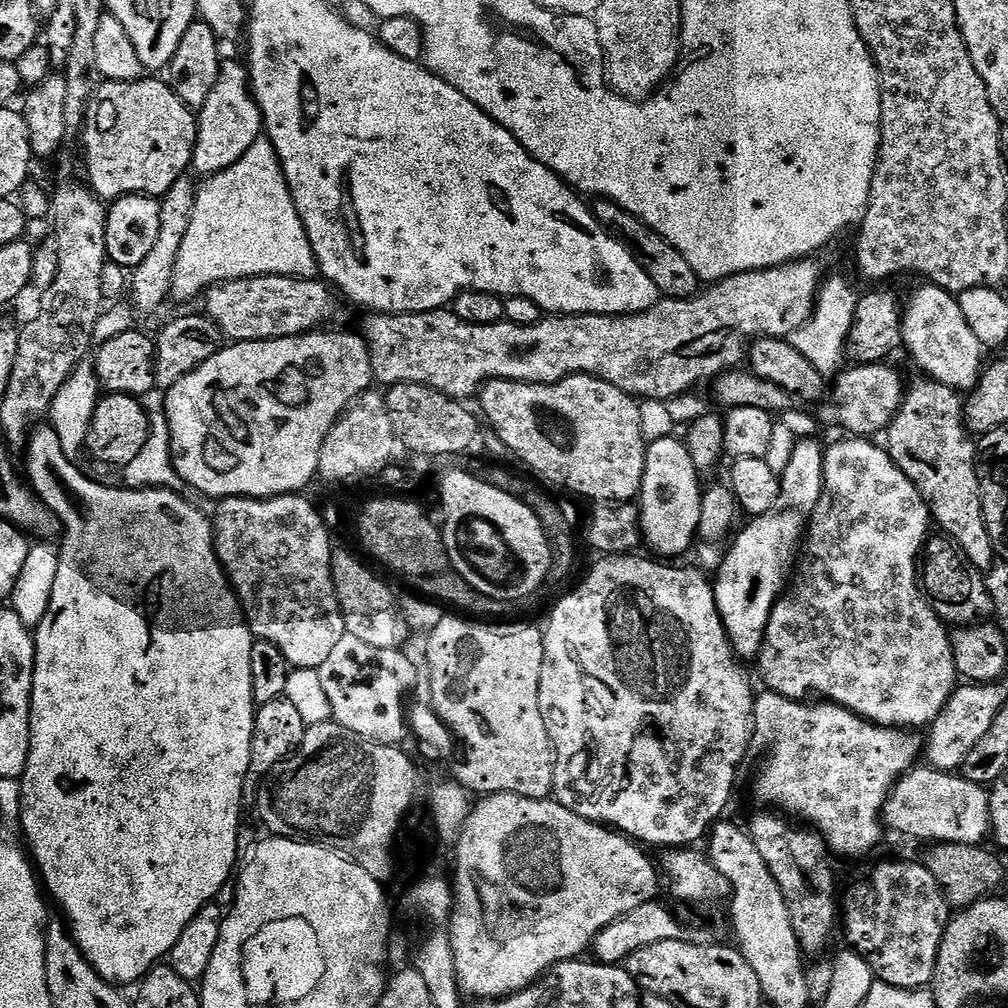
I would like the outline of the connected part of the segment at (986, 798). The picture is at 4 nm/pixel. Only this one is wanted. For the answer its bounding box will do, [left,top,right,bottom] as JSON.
[882,766,991,845]

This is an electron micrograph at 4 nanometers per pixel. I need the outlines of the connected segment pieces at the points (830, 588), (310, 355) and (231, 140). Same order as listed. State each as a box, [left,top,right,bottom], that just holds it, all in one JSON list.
[[758,438,958,730],[162,330,373,498],[191,59,262,177]]

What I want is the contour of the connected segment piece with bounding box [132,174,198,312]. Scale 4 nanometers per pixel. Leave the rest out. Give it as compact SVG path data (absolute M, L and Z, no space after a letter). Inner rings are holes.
M189 175L180 176L174 186L161 197L159 214L159 240L154 244L154 249L143 259L143 262L133 271L132 298L137 311L152 312L162 305L164 300L171 297L174 266L181 249L182 241L190 228L190 218L193 217L196 205L196 184L189 179Z

